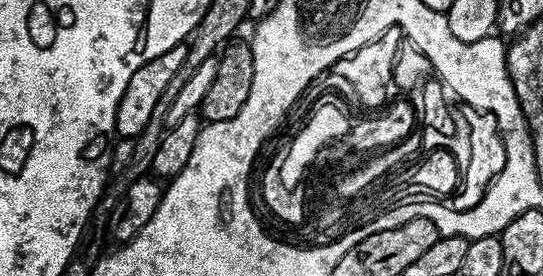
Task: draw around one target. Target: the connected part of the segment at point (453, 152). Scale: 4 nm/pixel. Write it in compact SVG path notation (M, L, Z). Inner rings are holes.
M443 75L438 76L438 84L422 84L422 110L426 122L434 126L434 150L430 150L430 158L442 152L448 154L454 164L454 200L446 210L452 214L471 214L470 204L474 210L474 202L480 196L482 184L486 182L487 197L495 189L496 183L500 182L498 178L490 176L500 166L508 166L508 160L504 160L508 154L507 141L501 130L500 118L496 117L495 110L468 102ZM490 150L498 152L494 156L494 166L490 166L492 154L486 154Z

